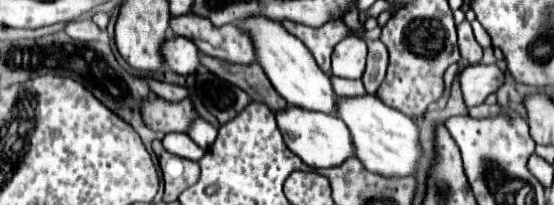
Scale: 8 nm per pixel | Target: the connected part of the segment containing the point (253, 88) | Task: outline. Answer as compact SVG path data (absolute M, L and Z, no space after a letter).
M199 52L199 62L201 62L201 66L205 66L215 76L219 76L219 78L239 86L241 90L245 90L251 96L253 102L263 102L273 112L277 112L277 110L287 106L287 102L275 92L275 88L271 86L269 78L265 76L265 72L261 70L259 64L249 64L249 66L229 64L225 60L207 56L203 52Z

